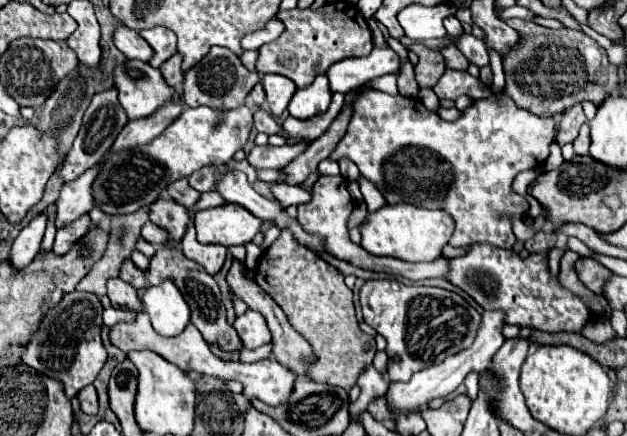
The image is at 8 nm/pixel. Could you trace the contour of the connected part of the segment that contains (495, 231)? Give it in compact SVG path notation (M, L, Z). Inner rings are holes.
M368 89L368 91L360 93L360 97L354 101L354 105L352 105L352 119L350 119L350 123L348 123L348 131L346 131L346 135L340 139L340 143L336 145L336 149L334 149L334 153L332 153L330 157L332 157L332 159L340 159L340 157L344 157L344 155L350 157L350 159L358 165L360 173L362 173L366 179L370 179L370 181L380 189L380 193L384 195L386 203L392 203L392 205L394 205L394 203L408 201L408 203L426 205L426 207L430 207L430 209L444 209L446 213L450 213L452 219L456 221L456 229L454 229L454 233L452 233L448 245L452 245L452 247L464 247L464 245L470 245L470 243L492 243L492 245L502 247L502 249L512 249L514 243L516 243L516 237L514 237L514 233L512 233L510 215L514 215L514 213L526 215L526 211L528 211L528 201L526 201L526 197L522 197L522 195L518 195L518 193L512 191L512 181L514 181L514 177L516 177L520 171L532 169L532 167L544 163L544 159L548 159L548 155L550 155L550 145L554 143L554 137L556 137L556 133L554 133L554 117L538 117L538 115L532 115L532 113L528 113L528 111L516 107L516 103L514 103L506 93L502 93L502 95L494 95L494 93L492 93L488 99L470 103L470 105L462 111L462 115L460 115L456 121L450 123L450 121L440 119L434 111L428 111L428 109L422 105L420 99L402 97L402 95L392 97L392 95L388 95L388 93Z

